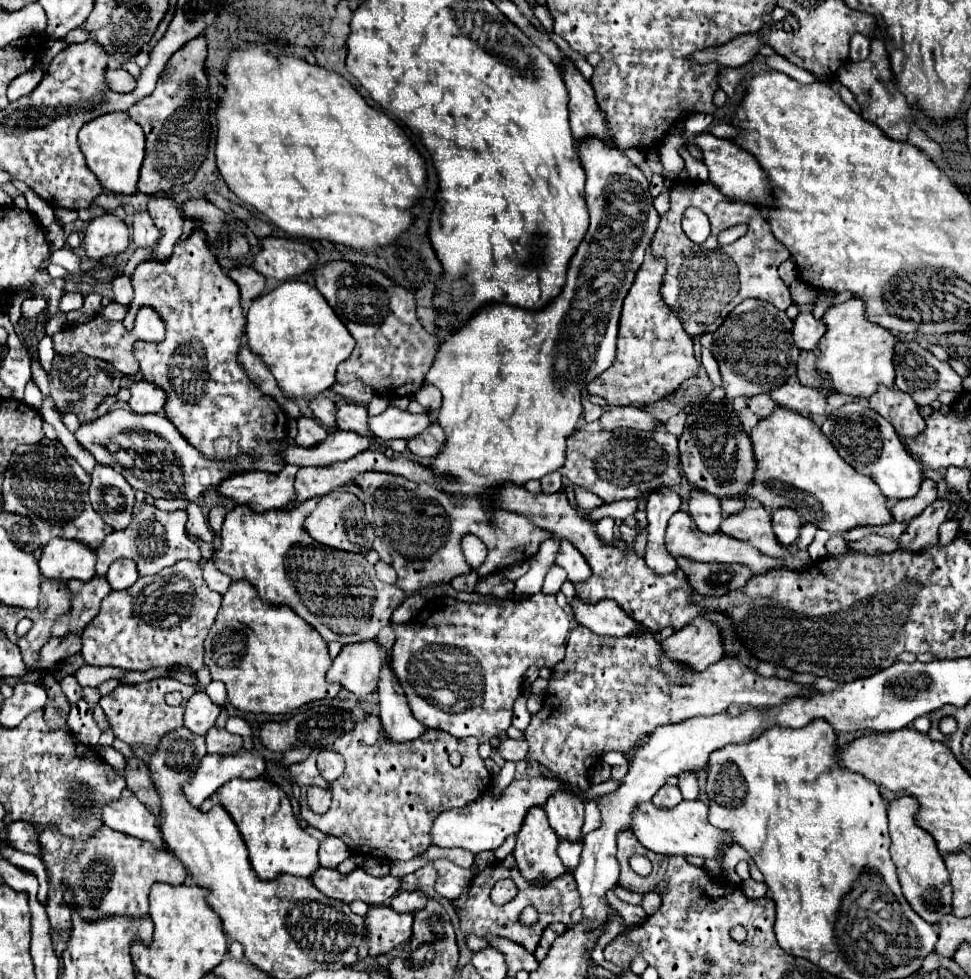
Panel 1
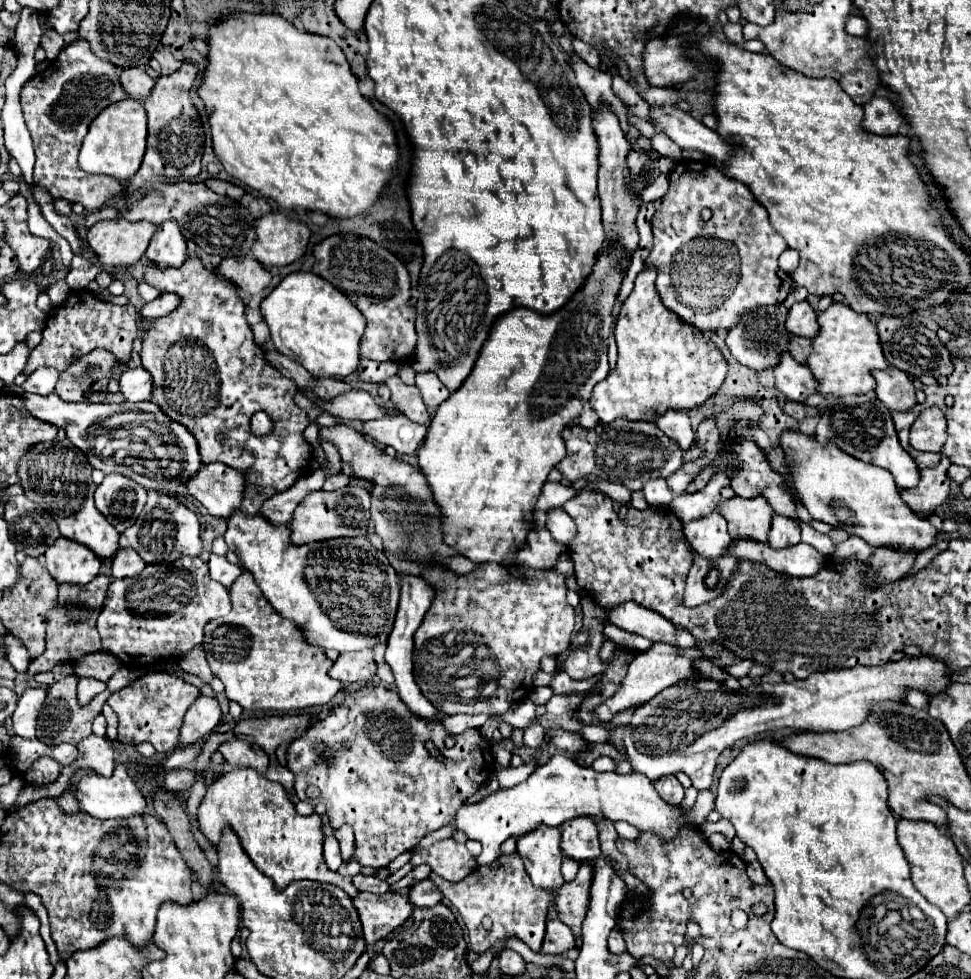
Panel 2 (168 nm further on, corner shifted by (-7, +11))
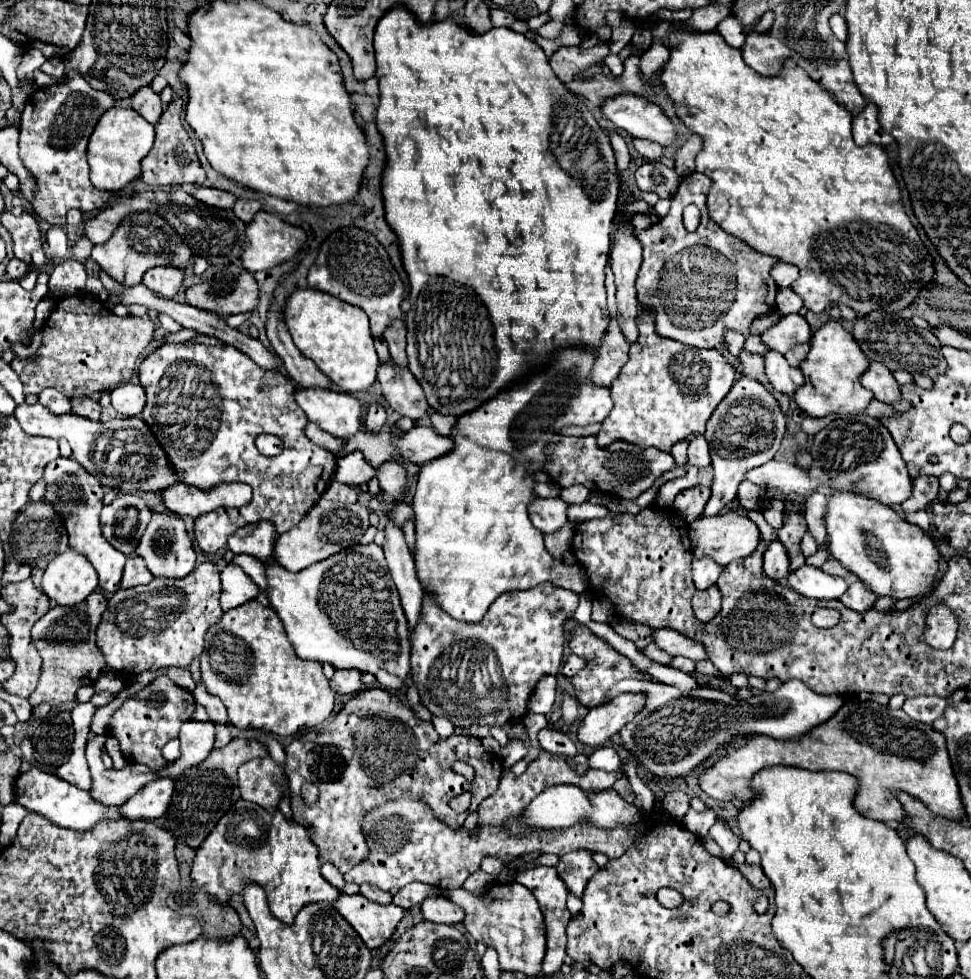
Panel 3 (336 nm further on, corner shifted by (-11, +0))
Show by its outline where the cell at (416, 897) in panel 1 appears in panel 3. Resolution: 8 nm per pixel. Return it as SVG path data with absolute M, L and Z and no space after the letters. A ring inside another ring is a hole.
M431 896L421 904L423 920L435 924L457 924L463 920L463 910L443 896Z

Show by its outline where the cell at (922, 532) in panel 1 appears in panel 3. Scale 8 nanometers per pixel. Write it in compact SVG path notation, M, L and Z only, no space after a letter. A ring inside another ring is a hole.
M857 580L857 582L853 582L849 588L847 588L847 592L839 598L847 608L851 608L851 610L855 610L855 612L865 612L865 610L871 610L873 606L875 606L875 602L879 600L879 596L871 590L871 588L867 588L861 580Z

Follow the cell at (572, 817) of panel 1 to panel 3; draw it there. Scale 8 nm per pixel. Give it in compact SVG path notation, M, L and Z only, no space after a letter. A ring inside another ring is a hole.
M575 850L575 852L569 852L567 856L561 856L561 860L557 864L557 872L559 872L561 880L579 898L583 894L583 888L585 888L587 880L597 870L599 870L599 866L595 864L591 850Z

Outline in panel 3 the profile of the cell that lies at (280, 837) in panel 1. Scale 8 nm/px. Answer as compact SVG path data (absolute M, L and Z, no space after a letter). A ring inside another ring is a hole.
M237 800L233 810L217 822L203 844L197 848L197 856L191 868L195 892L199 886L219 902L227 904L231 894L241 894L247 880L265 888L269 908L281 922L289 922L309 902L335 902L341 890L331 886L321 876L321 862L315 844L307 838L305 828L293 818L285 818L281 810L269 814L259 804Z

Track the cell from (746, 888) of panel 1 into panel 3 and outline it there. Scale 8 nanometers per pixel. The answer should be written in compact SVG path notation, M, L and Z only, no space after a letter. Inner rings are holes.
M737 864L737 868L741 870L741 874L749 880L749 884L757 890L767 890L771 888L771 880L763 874L761 866L751 866L751 864Z

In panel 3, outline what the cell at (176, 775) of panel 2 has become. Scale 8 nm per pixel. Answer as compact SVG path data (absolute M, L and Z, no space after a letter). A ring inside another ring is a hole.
M171 778L155 780L155 782L147 784L145 788L141 788L131 800L127 800L127 804L123 804L123 808L121 808L121 814L129 820L159 818L167 812L173 792L175 792L175 782Z

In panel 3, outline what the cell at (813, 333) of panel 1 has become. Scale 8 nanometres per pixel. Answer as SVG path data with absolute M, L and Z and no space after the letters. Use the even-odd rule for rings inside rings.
M801 314L783 316L781 322L761 334L763 342L781 354L787 354L795 344L811 342L811 328Z

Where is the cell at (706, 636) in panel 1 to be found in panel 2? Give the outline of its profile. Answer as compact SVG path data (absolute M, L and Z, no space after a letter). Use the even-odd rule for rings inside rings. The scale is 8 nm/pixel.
M655 643L649 651L639 653L629 663L627 677L623 679L623 685L619 685L615 695L609 697L607 701L603 701L603 705L599 705L599 709L595 709L595 717L601 723L611 723L611 717L615 717L615 713L627 711L629 707L637 707L645 701L649 701L651 697L655 697L665 687L671 687L671 685L687 679L693 673L693 659L697 659L697 657L701 657L699 649L679 649L675 645Z

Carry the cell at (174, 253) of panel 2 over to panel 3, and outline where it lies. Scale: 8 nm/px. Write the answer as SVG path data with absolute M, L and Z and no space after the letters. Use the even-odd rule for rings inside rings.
M155 266L145 272L143 284L163 298L173 298L185 278L185 268L177 266Z

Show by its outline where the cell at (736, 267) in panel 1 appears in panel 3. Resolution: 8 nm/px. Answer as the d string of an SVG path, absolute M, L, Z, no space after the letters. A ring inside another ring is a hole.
M699 172L685 176L671 198L669 214L651 228L637 230L643 244L643 264L637 276L641 306L657 312L655 328L661 336L707 350L721 348L727 330L739 332L745 338L751 336L751 322L777 308L775 280L771 276L775 256L755 252L749 244L715 224L707 210L709 190L711 180L707 176ZM687 204L695 204L701 210L701 224L695 232L687 232L681 220Z

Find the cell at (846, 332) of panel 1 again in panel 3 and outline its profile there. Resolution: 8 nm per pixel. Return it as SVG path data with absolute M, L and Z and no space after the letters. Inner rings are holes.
M829 320L813 334L811 350L801 364L801 370L807 384L799 392L795 392L793 398L797 406L809 416L821 418L827 414L859 414L865 412L865 408L873 400L873 394L859 382L859 378L869 370L869 360L859 348L853 334L845 330L837 320Z

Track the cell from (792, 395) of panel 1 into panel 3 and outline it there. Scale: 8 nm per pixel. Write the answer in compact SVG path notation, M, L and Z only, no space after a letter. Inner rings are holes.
M769 350L763 358L765 358L765 374L775 390L793 396L805 384L803 372L799 368L791 368L783 354Z

